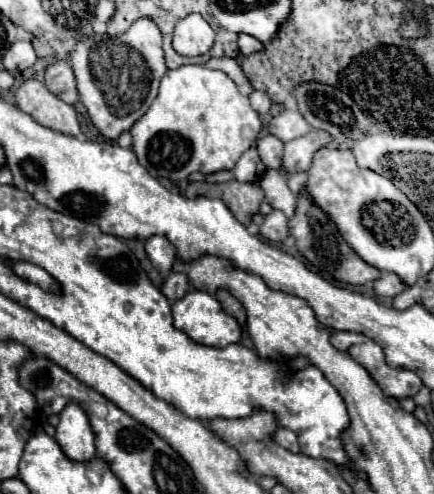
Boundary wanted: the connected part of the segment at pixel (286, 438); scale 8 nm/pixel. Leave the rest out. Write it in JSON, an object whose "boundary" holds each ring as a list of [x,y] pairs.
{"boundary":[[[278,428],[278,430],[274,430],[272,440],[274,440],[278,446],[282,446],[282,448],[286,448],[286,450],[290,450],[290,452],[298,452],[298,440],[294,438],[294,432],[292,432],[292,430],[282,430],[282,428]]]}

